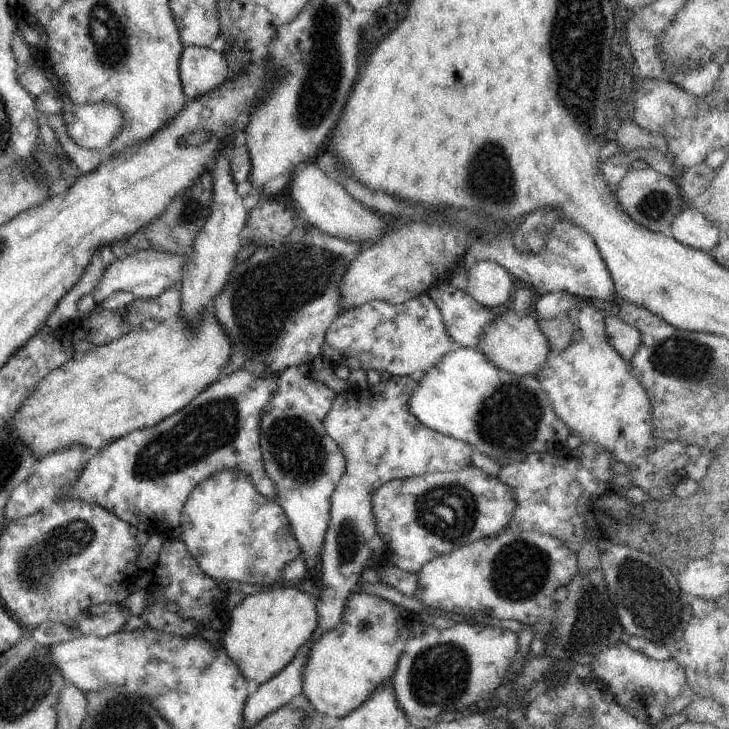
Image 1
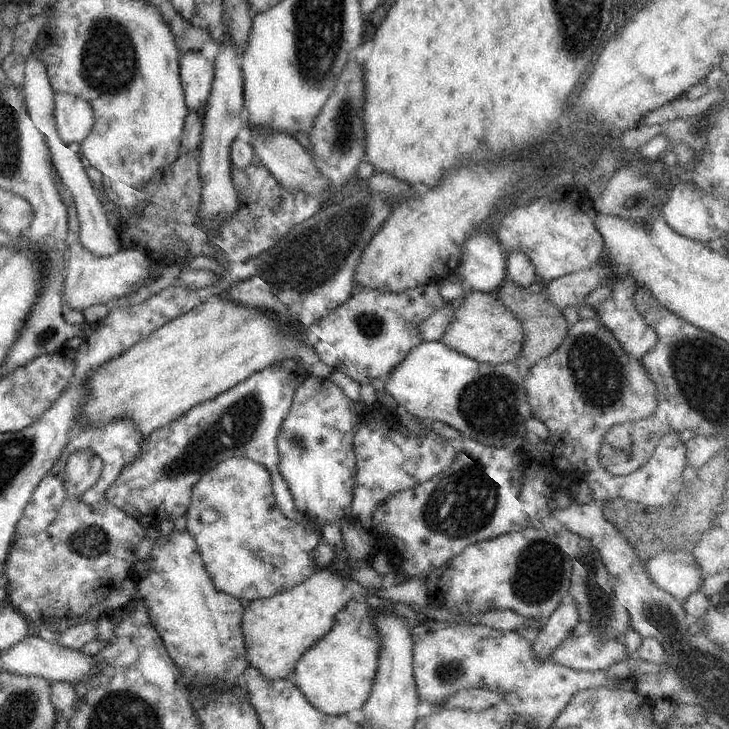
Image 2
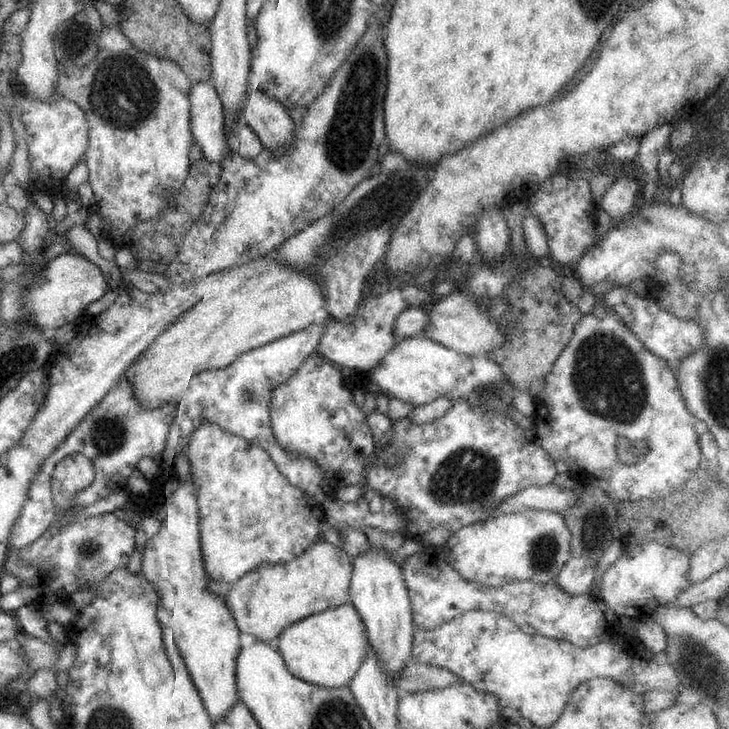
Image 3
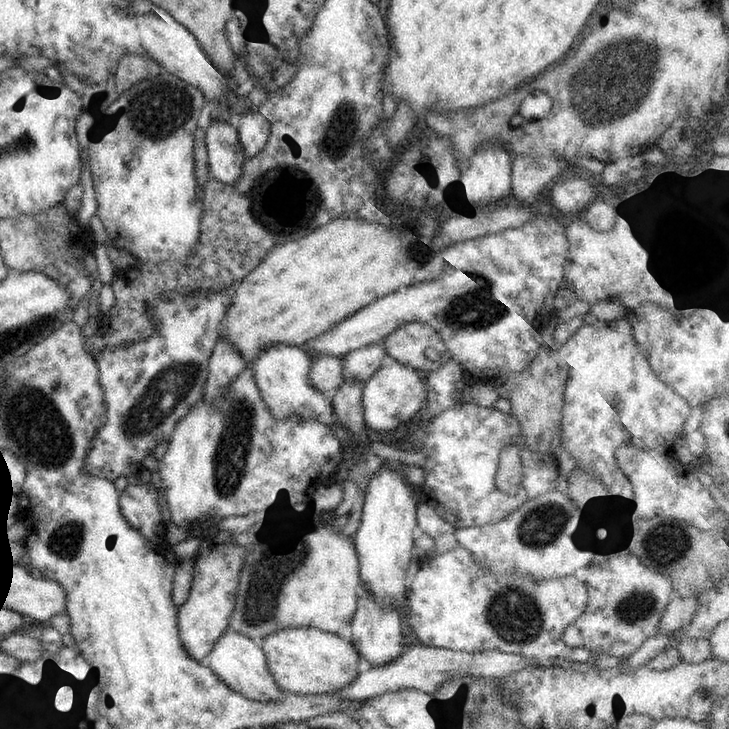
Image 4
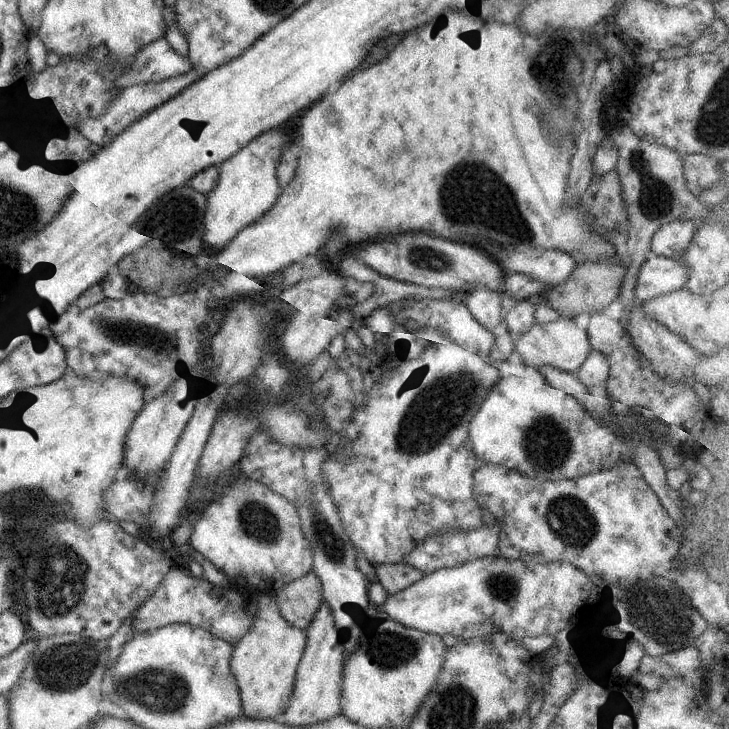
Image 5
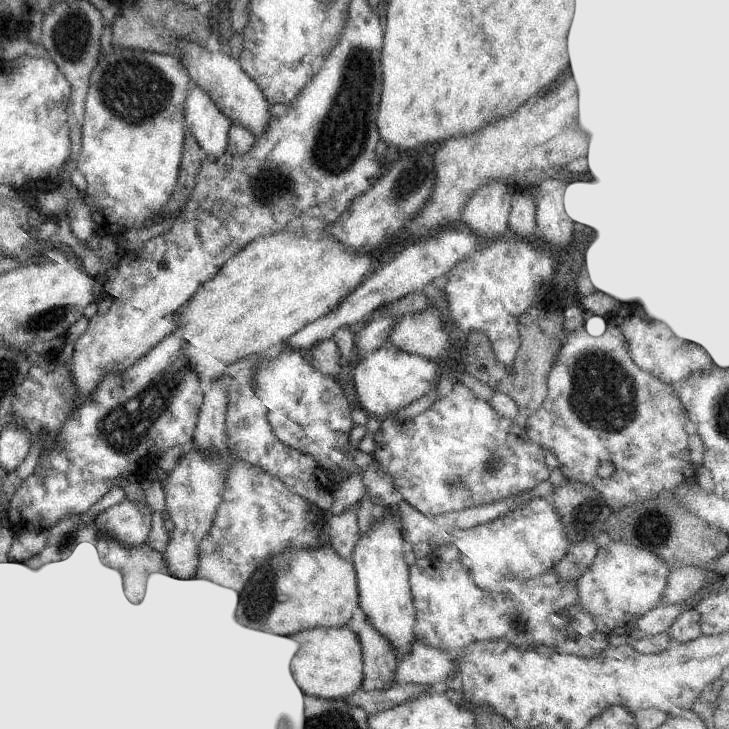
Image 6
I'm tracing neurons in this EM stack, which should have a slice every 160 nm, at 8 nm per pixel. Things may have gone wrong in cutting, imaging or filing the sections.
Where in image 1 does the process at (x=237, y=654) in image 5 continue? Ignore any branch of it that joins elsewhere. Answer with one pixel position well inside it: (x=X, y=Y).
(x=263, y=632)

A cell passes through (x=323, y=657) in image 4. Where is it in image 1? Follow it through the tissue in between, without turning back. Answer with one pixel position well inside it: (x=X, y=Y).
(x=361, y=652)

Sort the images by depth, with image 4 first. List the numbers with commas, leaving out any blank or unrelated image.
4, 6, 3, 2, 1, 5

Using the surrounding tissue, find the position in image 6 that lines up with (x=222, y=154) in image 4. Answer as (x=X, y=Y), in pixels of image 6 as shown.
(x=207, y=141)

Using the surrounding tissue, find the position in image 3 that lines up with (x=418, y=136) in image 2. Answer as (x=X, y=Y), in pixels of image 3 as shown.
(x=427, y=131)

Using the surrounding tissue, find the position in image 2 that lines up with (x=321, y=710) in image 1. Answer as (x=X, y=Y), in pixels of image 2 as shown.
(x=328, y=716)

